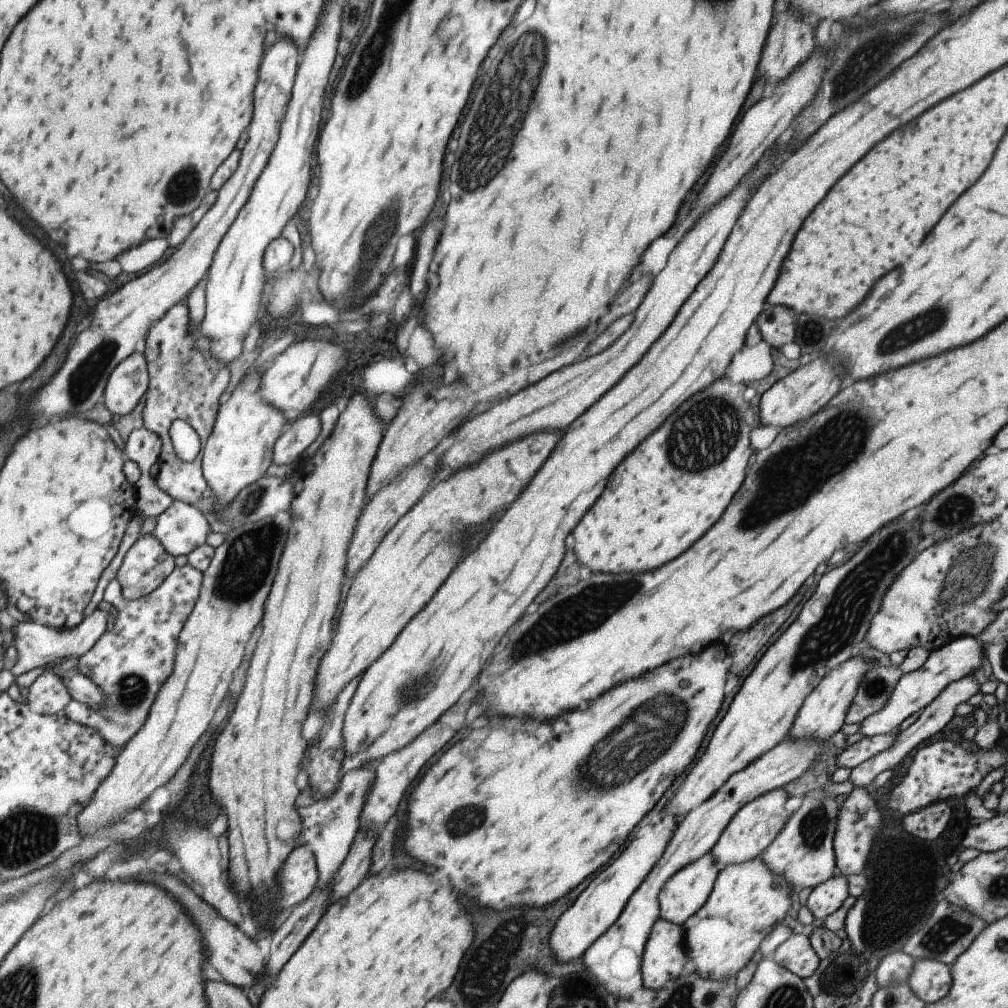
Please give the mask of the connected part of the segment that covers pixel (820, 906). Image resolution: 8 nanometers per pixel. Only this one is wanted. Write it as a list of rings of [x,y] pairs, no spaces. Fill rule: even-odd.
[[[837,872],[827,880],[814,886],[809,892],[806,907],[811,911],[813,918],[824,918],[835,912],[848,895],[848,884],[845,876]]]

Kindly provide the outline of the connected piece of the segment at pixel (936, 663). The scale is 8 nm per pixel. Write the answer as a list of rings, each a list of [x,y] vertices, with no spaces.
[[[969,635],[953,638],[945,646],[929,652],[927,660],[923,662],[921,668],[901,675],[885,706],[880,711],[862,720],[860,729],[857,732],[864,737],[895,732],[899,724],[907,716],[911,716],[916,710],[925,708],[946,685],[971,675],[979,668],[981,666],[982,653],[984,654],[982,652],[982,644],[975,637]]]

